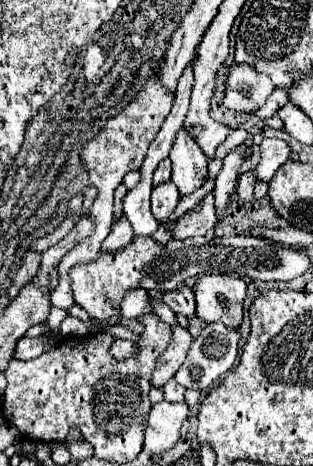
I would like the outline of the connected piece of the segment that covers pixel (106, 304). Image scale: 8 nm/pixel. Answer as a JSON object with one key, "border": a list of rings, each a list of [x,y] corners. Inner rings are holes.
{"border":[[[134,237],[128,249],[120,249],[116,253],[100,253],[96,261],[74,267],[70,273],[74,301],[82,309],[86,309],[92,319],[102,321],[102,323],[122,325],[122,301],[126,293],[132,289],[140,289],[146,265],[150,265],[156,253],[162,253],[162,251],[164,251],[164,245],[154,241],[152,237]]]}

